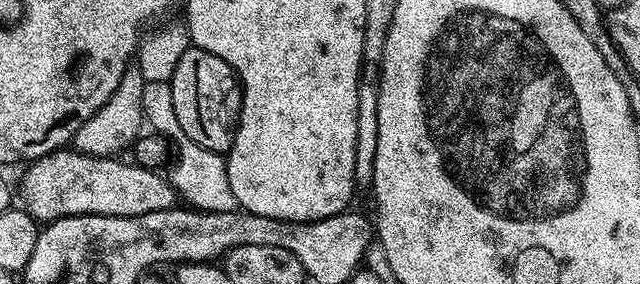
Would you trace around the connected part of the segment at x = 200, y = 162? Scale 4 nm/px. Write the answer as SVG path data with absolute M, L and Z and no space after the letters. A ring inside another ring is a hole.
M147 81L143 89L143 117L146 126L152 132L160 134L174 148L175 160L169 173L170 181L178 196L192 208L203 211L214 210L231 195L230 180L227 179L225 157L220 153L208 151L194 143L183 132L175 114L175 103L172 102L171 87L168 82L151 83ZM178 156L178 157L177 157ZM225 196L225 197L224 197ZM186 200L186 201L185 201Z

